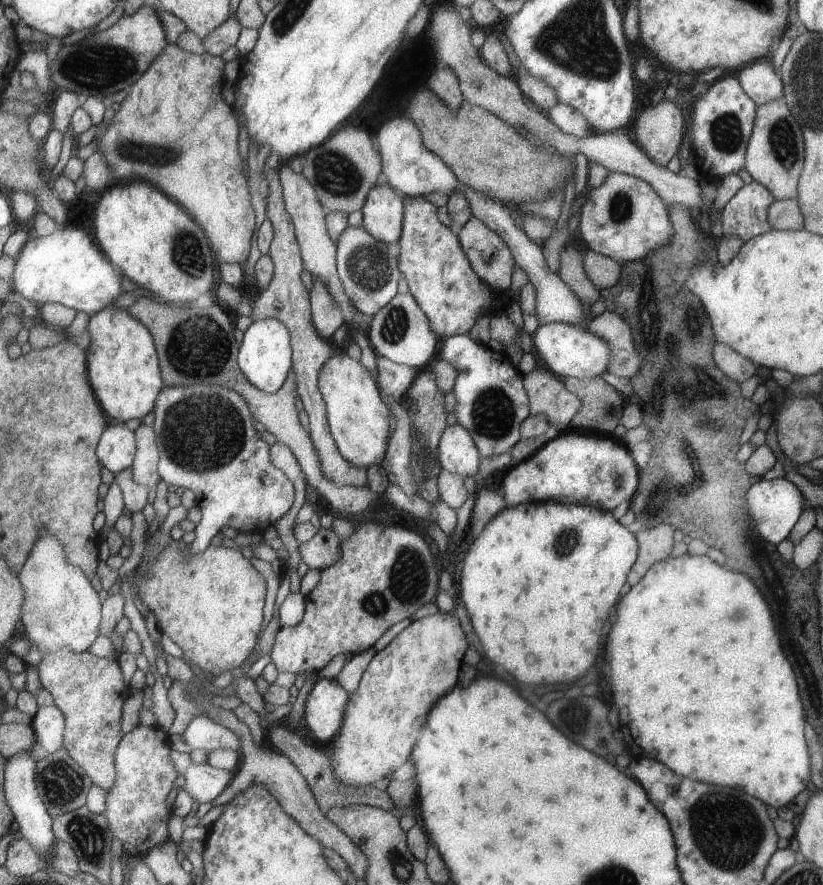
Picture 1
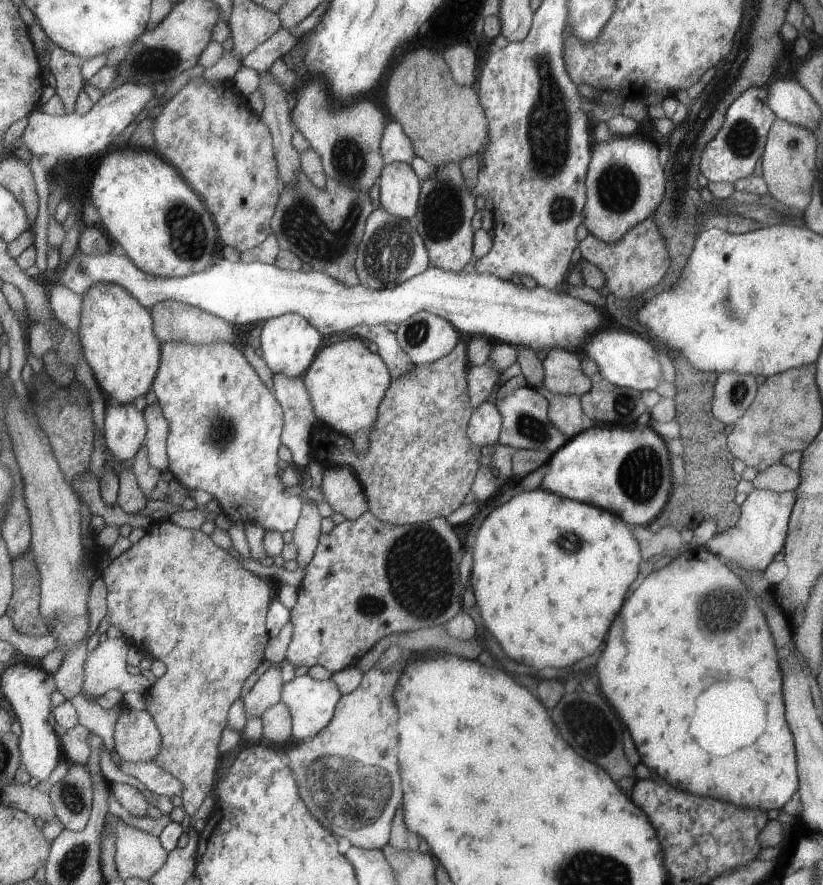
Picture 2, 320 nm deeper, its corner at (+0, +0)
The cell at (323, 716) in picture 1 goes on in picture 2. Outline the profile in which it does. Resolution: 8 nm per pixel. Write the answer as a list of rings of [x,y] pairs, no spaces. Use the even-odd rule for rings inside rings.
[[[306,674],[286,682],[282,692],[282,701],[291,709],[294,737],[303,741],[307,738],[314,739],[333,718],[334,708],[340,698],[338,685],[330,678],[320,681]]]

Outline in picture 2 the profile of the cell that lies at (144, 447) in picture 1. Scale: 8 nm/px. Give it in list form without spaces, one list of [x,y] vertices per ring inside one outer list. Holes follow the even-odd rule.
[[[159,402],[146,405],[144,412],[148,422],[145,445],[151,464],[160,471],[169,471],[168,436],[170,435],[170,422]]]

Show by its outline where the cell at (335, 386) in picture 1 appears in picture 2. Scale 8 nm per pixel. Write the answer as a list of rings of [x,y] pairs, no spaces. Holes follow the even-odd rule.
[[[347,335],[338,342],[324,345],[303,377],[317,418],[347,437],[357,430],[368,432],[373,427],[378,404],[382,402],[391,379],[382,357],[371,353],[360,338],[350,338]]]

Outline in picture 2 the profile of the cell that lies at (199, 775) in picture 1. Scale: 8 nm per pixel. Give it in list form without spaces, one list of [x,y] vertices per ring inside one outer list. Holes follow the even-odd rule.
[[[121,760],[121,764],[117,767],[119,770],[129,776],[137,778],[149,790],[157,795],[182,796],[185,785],[183,781],[179,781],[176,776],[167,773],[159,765],[153,761],[139,761],[138,763],[130,763]]]

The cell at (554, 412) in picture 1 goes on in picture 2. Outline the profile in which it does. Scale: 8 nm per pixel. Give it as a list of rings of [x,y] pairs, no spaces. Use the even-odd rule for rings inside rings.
[[[549,349],[542,361],[544,391],[580,397],[591,388],[582,370],[580,355],[567,349]]]

